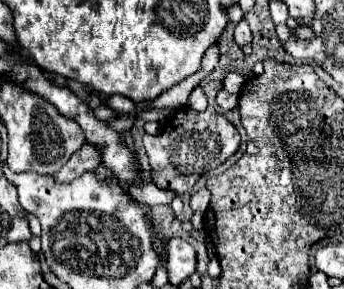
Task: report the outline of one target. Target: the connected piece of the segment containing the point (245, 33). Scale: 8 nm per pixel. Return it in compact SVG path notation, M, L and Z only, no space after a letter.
M240 20L240 22L238 22L238 26L236 26L236 30L234 30L234 42L236 42L240 48L252 42L252 32L250 32L246 20Z

